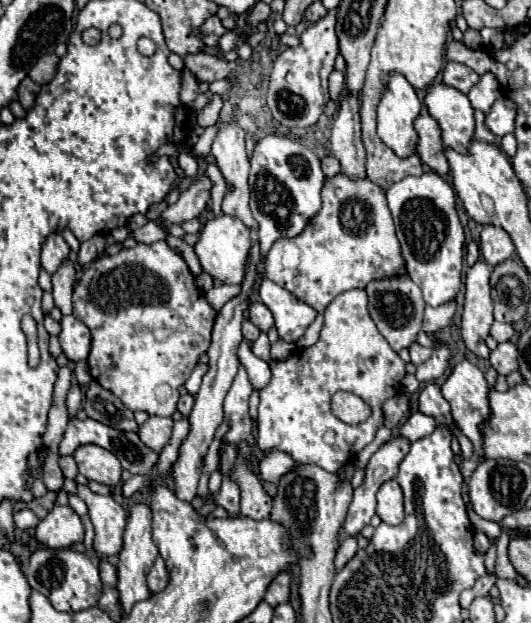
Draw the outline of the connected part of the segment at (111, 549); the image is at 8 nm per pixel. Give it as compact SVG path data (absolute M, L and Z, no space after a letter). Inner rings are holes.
M77 485L78 496L88 504L96 538L94 550L104 556L114 556L122 550L122 536L126 530L126 512L112 496L98 496L88 486Z

